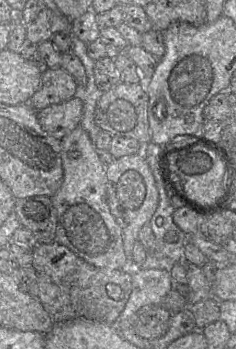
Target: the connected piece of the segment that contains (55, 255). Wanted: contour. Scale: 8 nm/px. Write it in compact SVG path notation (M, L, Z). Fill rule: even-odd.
M55 242L39 244L33 250L32 266L37 272L37 278L29 286L30 295L42 304L54 324L71 320L89 320L107 325L118 322L132 290L130 269L97 268L66 246Z

